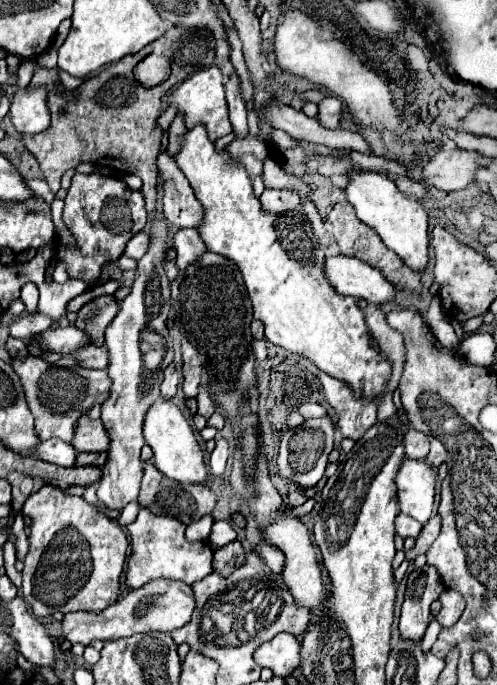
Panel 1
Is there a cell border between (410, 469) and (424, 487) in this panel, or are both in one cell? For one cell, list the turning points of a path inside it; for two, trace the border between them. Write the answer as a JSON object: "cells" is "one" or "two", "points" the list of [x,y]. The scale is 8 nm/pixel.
{"cells":"one","points":[[415,478]]}

